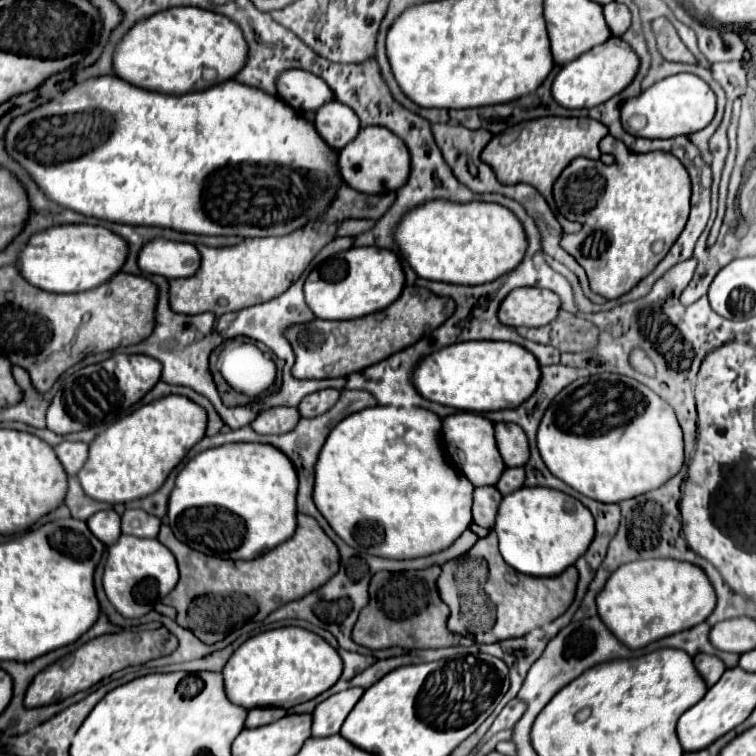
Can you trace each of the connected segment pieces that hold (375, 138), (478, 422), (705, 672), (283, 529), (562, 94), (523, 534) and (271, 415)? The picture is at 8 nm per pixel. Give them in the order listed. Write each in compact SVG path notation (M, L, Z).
M363 127L357 137L339 151L339 171L345 183L363 193L397 191L409 175L409 151L405 143L385 127Z
M453 413L443 419L443 441L453 465L475 485L495 485L505 469L493 437L493 423L475 413Z
M701 653L701 655L693 657L693 663L695 663L695 669L699 671L699 675L703 677L703 681L707 683L707 687L713 687L725 671L725 663L719 657L711 657L711 655Z
M227 443L197 453L177 475L169 495L169 527L195 551L221 559L255 559L295 533L297 473L279 449L261 443Z
M611 37L605 43L601 43L599 47L593 47L591 51L579 55L577 59L573 59L561 67L561 71L557 73L557 77L553 79L553 85L551 85L553 99L561 107L567 107L567 109L601 105L603 101L621 93L633 81L637 67L639 67L639 59L633 53L633 49L619 37Z
M521 487L503 497L493 529L507 565L525 575L543 577L563 573L587 551L595 535L595 521L575 497L545 487Z
M271 407L261 411L259 417L251 423L251 427L255 433L261 435L279 435L291 431L299 419L301 415L295 407Z

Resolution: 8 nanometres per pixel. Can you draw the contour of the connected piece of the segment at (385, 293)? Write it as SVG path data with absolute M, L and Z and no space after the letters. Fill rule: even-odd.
M351 247L337 253L329 263L315 267L305 285L305 301L317 319L357 319L389 307L401 293L405 275L399 257L391 249Z

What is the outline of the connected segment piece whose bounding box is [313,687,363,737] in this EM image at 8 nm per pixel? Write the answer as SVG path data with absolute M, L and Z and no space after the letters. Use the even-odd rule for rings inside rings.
M353 687L341 693L335 693L323 703L319 703L313 711L313 737L337 735L343 721L347 719L355 703L361 699L361 695L363 695L363 689Z

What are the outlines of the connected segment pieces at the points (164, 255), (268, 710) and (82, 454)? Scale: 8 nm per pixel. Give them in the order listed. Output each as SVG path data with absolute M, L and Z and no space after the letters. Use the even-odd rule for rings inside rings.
M165 237L147 241L137 257L137 265L141 271L167 279L191 277L199 269L199 261L201 257L195 245L169 241Z
M257 707L257 709L251 709L249 715L247 715L247 721L245 721L245 727L247 729L253 729L253 727L263 727L263 725L269 725L281 717L285 717L287 711L285 709L279 709L279 707Z
M63 441L63 443L55 445L53 449L55 449L57 459L61 461L65 473L67 475L77 475L77 471L87 461L89 445L87 443L75 443L75 441Z

